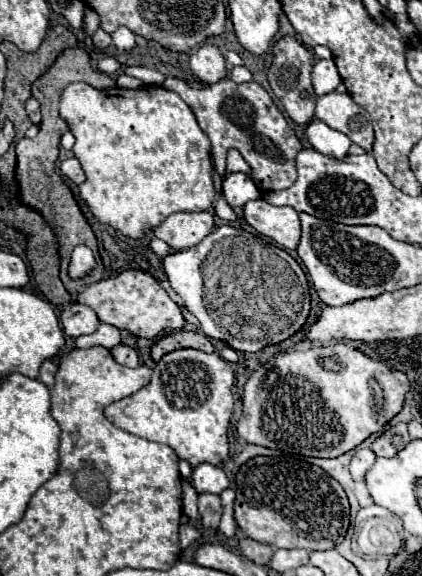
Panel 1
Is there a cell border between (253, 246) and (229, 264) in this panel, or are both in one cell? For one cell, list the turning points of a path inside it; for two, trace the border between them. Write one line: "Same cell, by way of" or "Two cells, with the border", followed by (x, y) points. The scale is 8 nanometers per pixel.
Same cell, by way of (243, 255)

